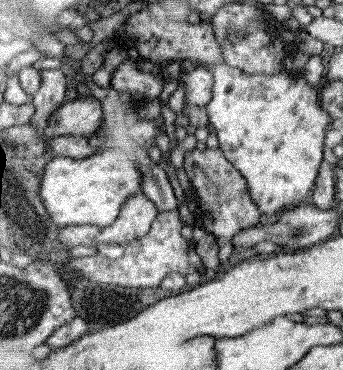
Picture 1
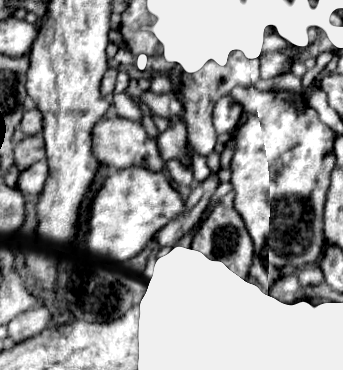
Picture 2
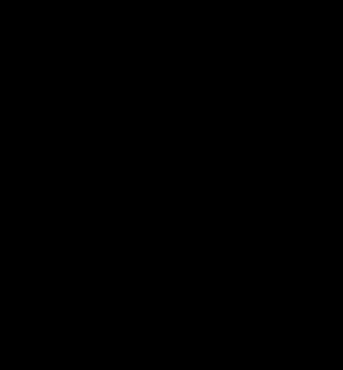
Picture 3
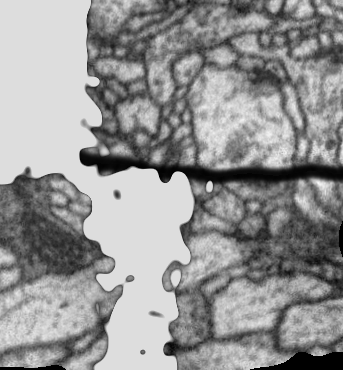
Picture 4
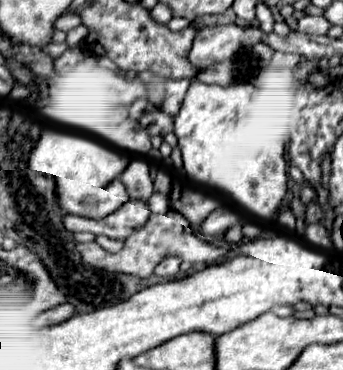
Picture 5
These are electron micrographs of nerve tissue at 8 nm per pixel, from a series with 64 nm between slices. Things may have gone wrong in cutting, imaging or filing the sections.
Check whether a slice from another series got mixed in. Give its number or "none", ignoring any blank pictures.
none

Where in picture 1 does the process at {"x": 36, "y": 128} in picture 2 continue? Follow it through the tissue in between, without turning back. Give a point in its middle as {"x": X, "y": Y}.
{"x": 32, "y": 80}

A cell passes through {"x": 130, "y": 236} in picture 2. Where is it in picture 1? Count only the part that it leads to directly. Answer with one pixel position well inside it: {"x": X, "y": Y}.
{"x": 91, "y": 190}

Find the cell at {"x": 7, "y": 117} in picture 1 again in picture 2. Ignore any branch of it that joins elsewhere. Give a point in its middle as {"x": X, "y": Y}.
{"x": 31, "y": 151}

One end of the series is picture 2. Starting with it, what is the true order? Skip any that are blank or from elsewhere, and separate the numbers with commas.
2, 4, 5, 1

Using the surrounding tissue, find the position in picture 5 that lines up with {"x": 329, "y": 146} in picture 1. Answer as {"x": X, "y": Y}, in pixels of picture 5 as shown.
{"x": 291, "y": 171}

